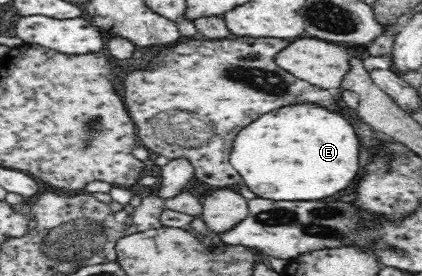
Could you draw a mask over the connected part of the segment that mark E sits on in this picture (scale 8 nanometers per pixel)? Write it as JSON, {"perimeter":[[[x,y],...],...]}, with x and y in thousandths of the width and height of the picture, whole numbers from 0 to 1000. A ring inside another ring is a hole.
{"perimeter":[[[803,351],[799,373],[813,406],[775,395],[751,373],[699,373],[635,406],[576,464],[557,493],[543,572],[552,609],[581,652],[585,681],[618,717],[642,725],[761,725],[818,688],[851,630],[855,522],[827,435],[825,399],[803,373]]]}

